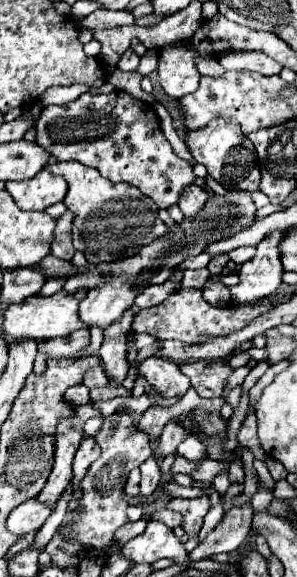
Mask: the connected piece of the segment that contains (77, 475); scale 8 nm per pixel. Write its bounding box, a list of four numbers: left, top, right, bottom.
[69,436,101,510]

